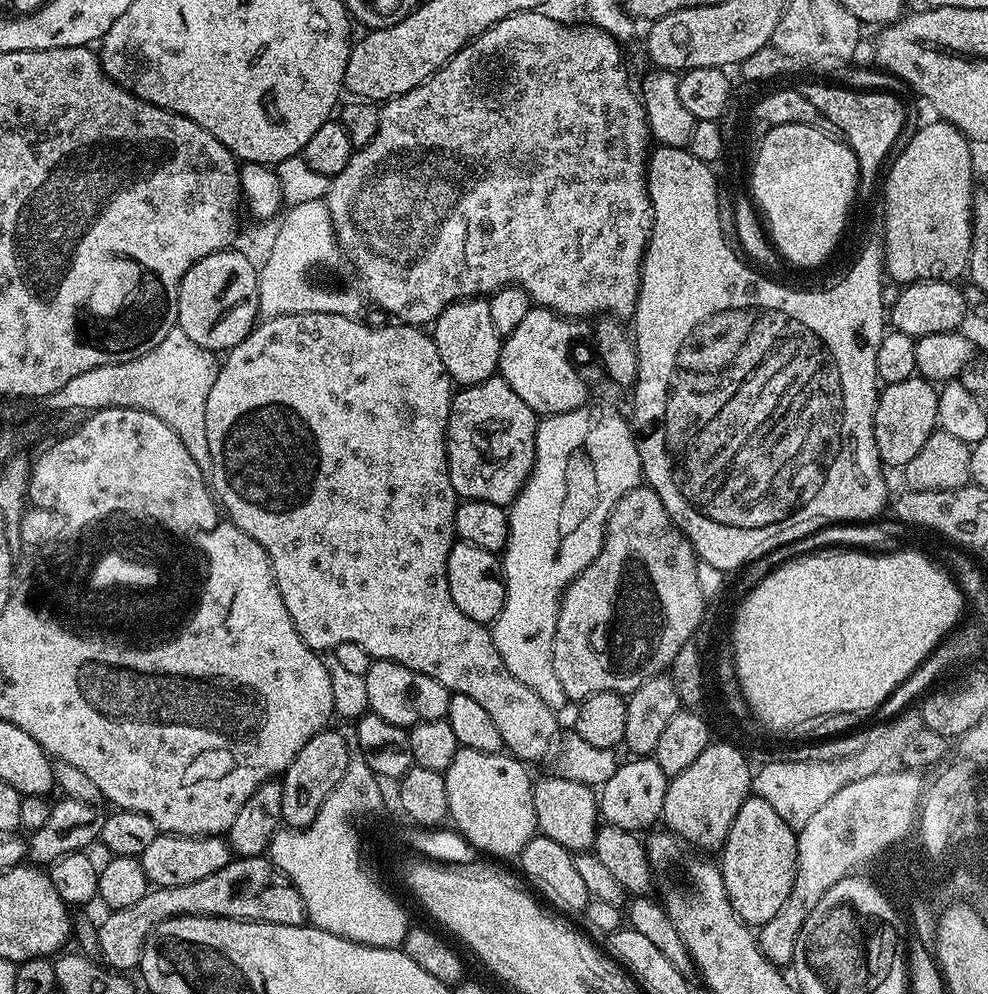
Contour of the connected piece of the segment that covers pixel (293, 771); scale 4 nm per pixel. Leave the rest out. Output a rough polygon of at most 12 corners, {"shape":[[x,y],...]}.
{"shape":[[314,734],[282,773],[281,821],[310,823],[348,765],[349,737]]}

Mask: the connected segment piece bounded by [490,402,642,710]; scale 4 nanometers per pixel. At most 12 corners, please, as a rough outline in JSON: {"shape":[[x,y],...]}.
{"shape":[[589,402],[536,426],[507,509],[506,670],[553,710],[564,589],[641,487],[632,425]]}

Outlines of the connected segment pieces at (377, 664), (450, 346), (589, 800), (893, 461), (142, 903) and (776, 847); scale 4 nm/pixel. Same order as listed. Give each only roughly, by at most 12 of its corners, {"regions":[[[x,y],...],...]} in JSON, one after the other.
{"regions":[[[373,660],[368,707],[399,728],[443,720],[448,688]],[[487,299],[448,304],[431,325],[453,385],[497,375],[502,337]],[[548,774],[532,786],[536,827],[570,853],[587,852],[598,796]],[[919,374],[879,389],[881,464],[902,470],[938,428],[937,385]],[[267,855],[186,886],[153,887],[107,915],[99,959],[125,974],[175,916],[309,923]],[[755,794],[718,867],[738,918],[759,926],[790,898],[797,833]]]}

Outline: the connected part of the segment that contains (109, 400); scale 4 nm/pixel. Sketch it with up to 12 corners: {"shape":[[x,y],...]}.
{"shape":[[177,326],[130,362],[43,396],[52,412],[137,408],[212,463],[206,398],[217,353]]}

